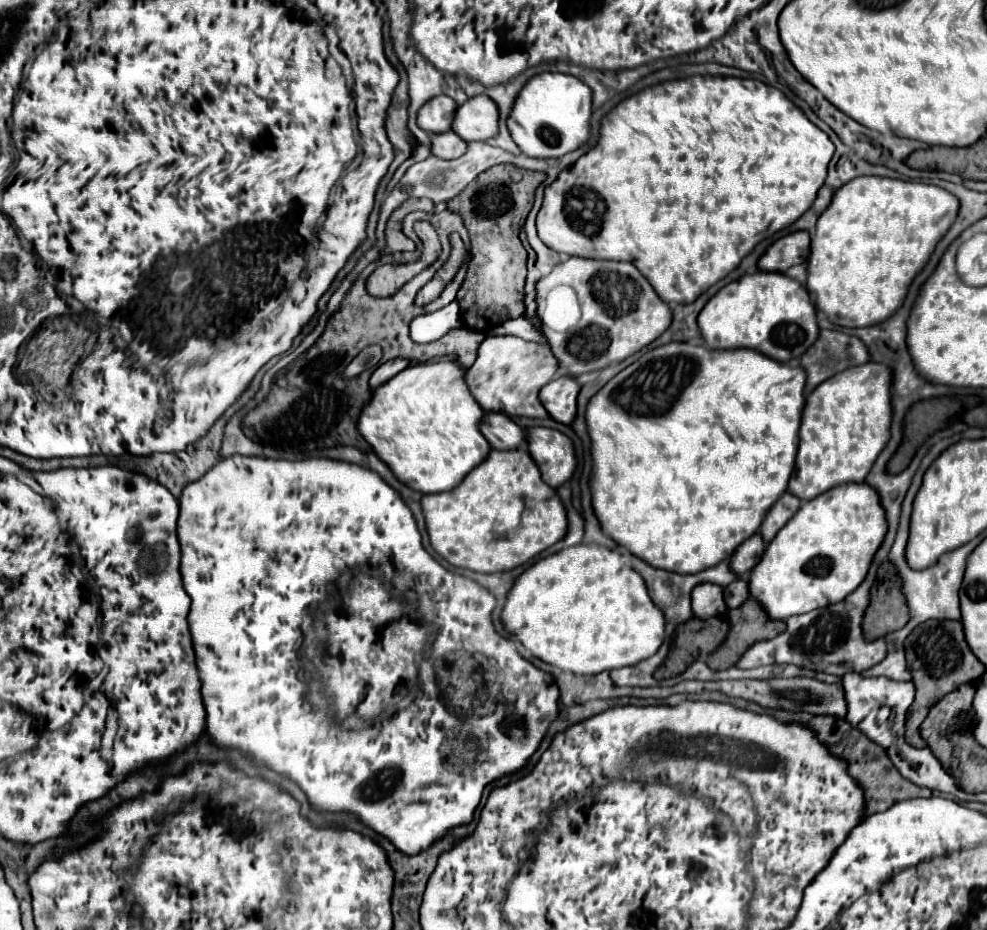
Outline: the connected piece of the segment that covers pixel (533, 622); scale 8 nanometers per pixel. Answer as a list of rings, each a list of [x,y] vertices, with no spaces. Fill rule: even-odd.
[[[587,543],[567,547],[525,569],[507,593],[501,623],[505,631],[515,635],[533,657],[569,673],[601,673],[635,665],[657,651],[663,643],[665,631],[663,613],[653,605],[645,581],[629,567],[627,559],[607,547]]]

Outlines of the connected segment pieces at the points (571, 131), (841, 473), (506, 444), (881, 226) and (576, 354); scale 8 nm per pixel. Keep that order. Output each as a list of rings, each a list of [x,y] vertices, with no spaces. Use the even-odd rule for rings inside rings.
[[[541,73],[521,89],[509,113],[507,129],[521,153],[527,157],[563,157],[589,139],[591,89],[577,77],[563,73]]]
[[[879,363],[849,367],[823,381],[805,397],[799,451],[787,493],[811,501],[843,483],[863,483],[873,461],[889,441],[891,371]]]
[[[503,413],[485,415],[479,423],[479,431],[491,449],[517,449],[525,445],[525,431]]]
[[[857,177],[845,183],[837,193],[833,193],[833,201],[817,219],[811,237],[805,287],[815,295],[815,307],[823,311],[831,323],[841,327],[869,327],[885,321],[901,307],[911,279],[927,263],[951,221],[955,221],[957,209],[959,201],[937,185],[889,177]]]
[[[569,257],[567,261],[553,267],[553,271],[537,281],[535,287],[543,333],[559,367],[569,375],[577,377],[595,369],[603,369],[613,361],[623,361],[655,341],[671,325],[671,309],[663,303],[649,281],[635,269],[633,263],[623,261],[595,261]],[[557,285],[567,285],[577,293],[581,305],[581,319],[575,327],[559,333],[545,325],[543,297]]]

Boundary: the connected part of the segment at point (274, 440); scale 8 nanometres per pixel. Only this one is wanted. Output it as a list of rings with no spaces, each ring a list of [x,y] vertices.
[[[415,211],[409,213],[405,217],[403,223],[413,223],[417,219],[427,219],[433,225],[439,225],[439,239],[443,243],[443,253],[439,255],[439,261],[429,265],[427,269],[423,269],[419,275],[415,275],[411,281],[407,281],[393,297],[385,297],[385,299],[377,299],[371,297],[365,291],[365,279],[367,279],[367,269],[353,281],[349,293],[345,295],[339,311],[335,311],[327,325],[323,335],[315,341],[315,345],[311,349],[307,349],[305,353],[301,353],[283,373],[279,373],[273,379],[271,391],[265,397],[265,401],[261,401],[253,411],[249,411],[243,417],[241,429],[243,433],[251,439],[257,441],[259,445],[265,447],[275,447],[275,449],[291,449],[291,451],[311,451],[311,449],[327,449],[327,447],[337,447],[337,445],[351,445],[361,449],[363,453],[369,453],[371,447],[365,443],[365,439],[357,433],[357,419],[361,409],[367,405],[367,401],[371,399],[371,387],[369,387],[369,377],[371,371],[365,371],[353,379],[343,381],[341,373],[345,369],[343,363],[349,363],[361,349],[365,349],[367,345],[381,345],[383,349],[383,359],[381,363],[395,359],[395,357],[403,357],[415,363],[423,363],[423,361],[431,361],[431,359],[439,359],[439,357],[455,357],[459,361],[459,365],[463,369],[469,369],[477,357],[477,349],[481,345],[481,341],[485,339],[483,332],[470,329],[468,327],[455,328],[447,337],[443,337],[437,343],[429,343],[429,345],[417,345],[409,339],[409,323],[413,317],[421,315],[421,313],[431,313],[437,311],[441,307],[445,307],[447,303],[451,303],[463,283],[463,275],[465,269],[459,271],[455,275],[455,279],[451,283],[447,283],[447,287],[443,289],[443,293],[429,305],[425,307],[415,307],[413,299],[417,295],[417,291],[435,275],[435,271],[447,261],[451,245],[449,245],[449,235],[453,231],[457,231],[465,241],[467,241],[467,231],[463,227],[463,221],[459,215],[445,211],[445,213],[425,213],[425,211]]]

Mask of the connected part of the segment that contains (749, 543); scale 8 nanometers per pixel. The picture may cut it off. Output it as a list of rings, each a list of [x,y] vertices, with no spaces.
[[[755,533],[751,539],[747,539],[745,543],[741,543],[733,551],[733,555],[729,559],[729,569],[733,573],[737,573],[739,577],[745,577],[755,567],[755,563],[761,559],[763,549],[765,549],[763,539],[761,539],[759,533]]]

